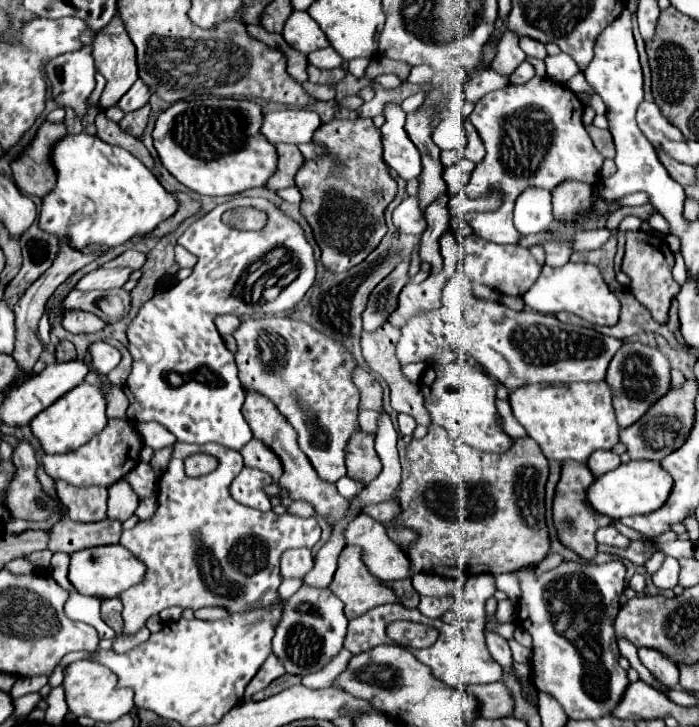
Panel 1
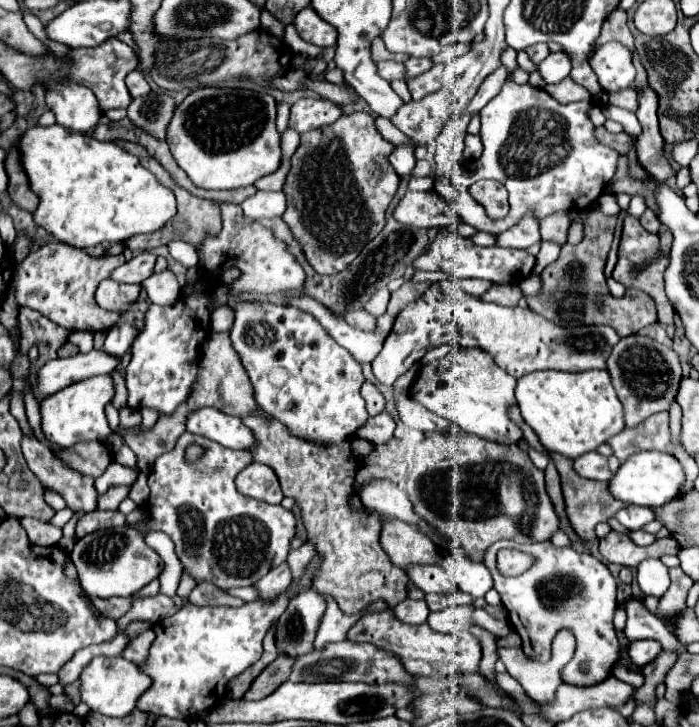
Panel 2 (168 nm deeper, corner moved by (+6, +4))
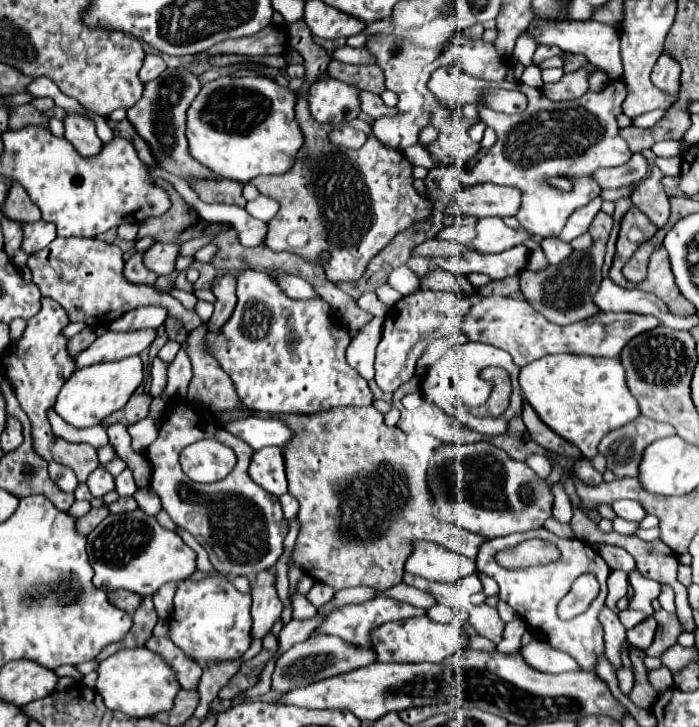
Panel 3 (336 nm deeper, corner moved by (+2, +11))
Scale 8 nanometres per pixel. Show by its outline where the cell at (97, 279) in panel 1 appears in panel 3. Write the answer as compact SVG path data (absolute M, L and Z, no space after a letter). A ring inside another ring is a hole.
M155 243L145 253L145 265L153 269L157 275L169 275L175 271L175 261L179 257L181 243Z

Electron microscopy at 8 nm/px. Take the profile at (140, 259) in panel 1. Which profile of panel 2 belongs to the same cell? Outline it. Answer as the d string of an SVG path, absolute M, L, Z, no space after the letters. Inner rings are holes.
M61 242L47 244L37 252L31 252L21 264L17 264L17 270L11 280L11 288L15 288L16 300L21 308L33 308L41 312L45 318L63 326L69 332L109 330L121 314L105 312L103 308L97 308L93 300L93 292L97 284L103 278L109 278L109 272L113 272L115 266L121 266L123 262L125 262L123 254L93 258L83 250Z

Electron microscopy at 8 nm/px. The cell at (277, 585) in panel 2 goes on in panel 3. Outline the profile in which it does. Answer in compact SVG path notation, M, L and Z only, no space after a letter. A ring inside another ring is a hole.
M261 571L257 575L257 589L253 589L253 629L251 639L263 639L267 633L271 633L273 625L281 619L283 603L277 597L275 589L275 575L271 571Z

